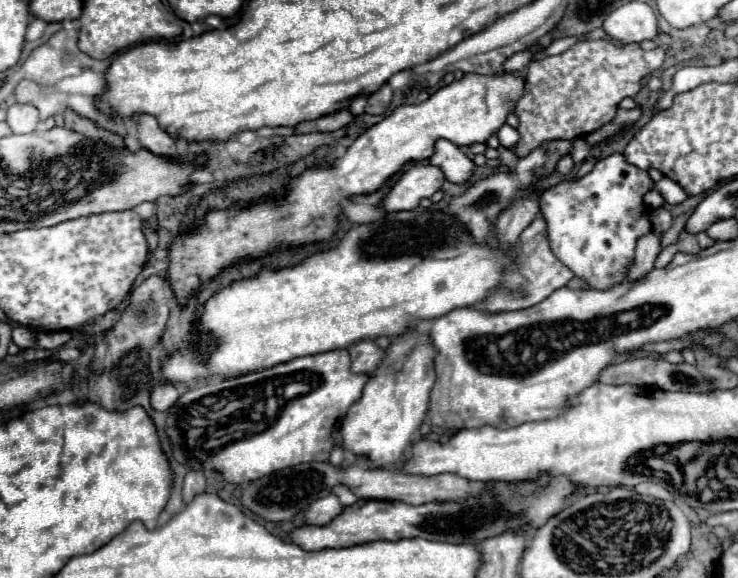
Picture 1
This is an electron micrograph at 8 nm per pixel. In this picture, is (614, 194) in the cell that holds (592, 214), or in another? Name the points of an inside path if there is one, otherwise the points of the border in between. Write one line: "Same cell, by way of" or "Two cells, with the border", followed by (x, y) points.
Same cell, by way of (606, 208)

